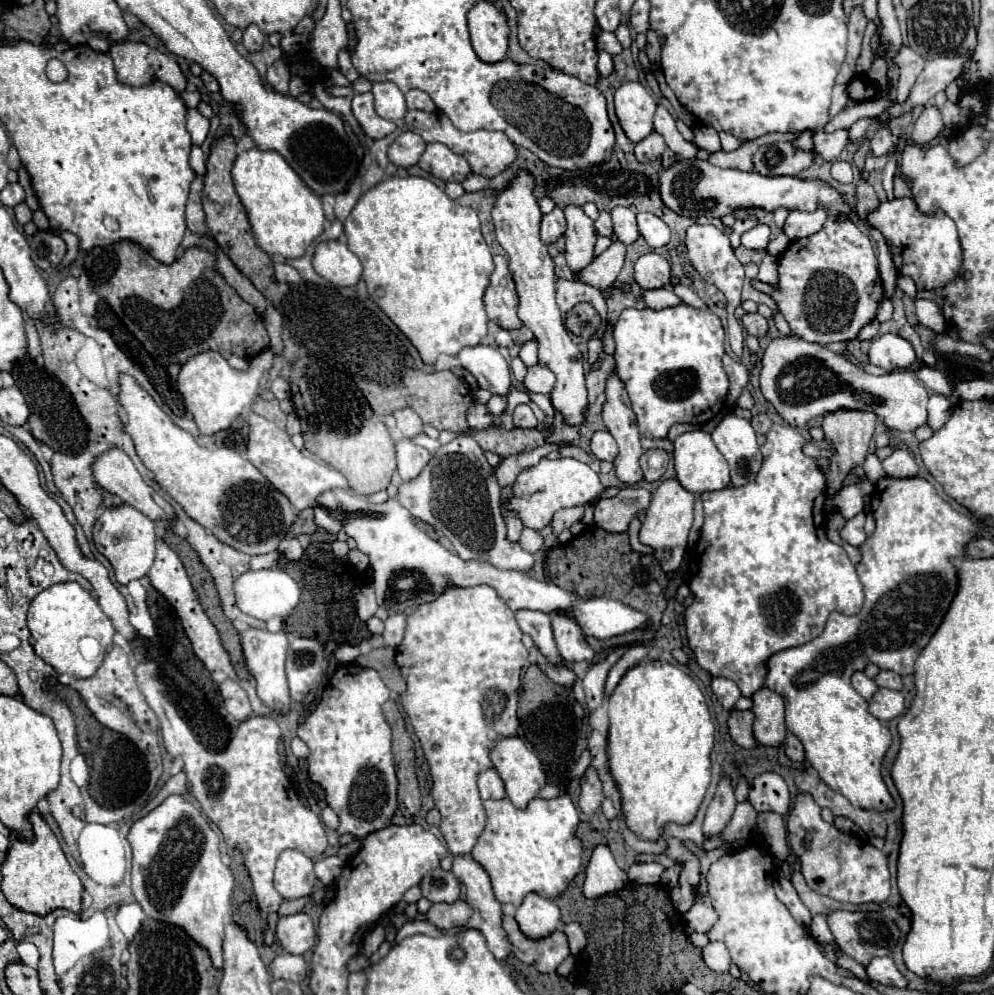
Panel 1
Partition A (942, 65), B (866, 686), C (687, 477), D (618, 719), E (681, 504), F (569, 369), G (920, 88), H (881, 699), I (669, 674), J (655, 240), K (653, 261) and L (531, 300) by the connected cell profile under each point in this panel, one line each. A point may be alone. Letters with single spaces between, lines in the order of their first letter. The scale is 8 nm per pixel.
A G
B
C
D I
E
F L
H
J
K

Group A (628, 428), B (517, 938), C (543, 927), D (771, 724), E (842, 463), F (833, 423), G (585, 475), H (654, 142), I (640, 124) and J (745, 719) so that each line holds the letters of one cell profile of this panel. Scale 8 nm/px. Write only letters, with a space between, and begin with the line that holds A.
A
B
C
D
E F
G
H
I
J

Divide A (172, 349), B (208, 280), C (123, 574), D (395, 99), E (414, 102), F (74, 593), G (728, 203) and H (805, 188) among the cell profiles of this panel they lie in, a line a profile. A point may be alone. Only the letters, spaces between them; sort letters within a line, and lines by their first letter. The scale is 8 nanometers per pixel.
A B
C
D
E
F
G H

